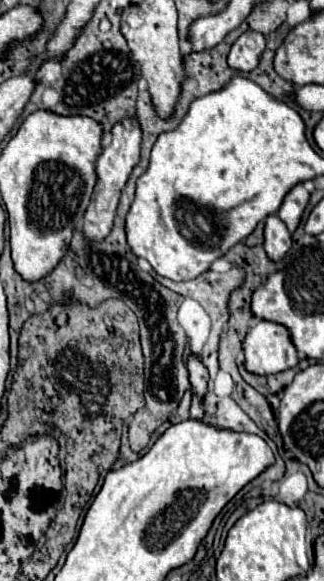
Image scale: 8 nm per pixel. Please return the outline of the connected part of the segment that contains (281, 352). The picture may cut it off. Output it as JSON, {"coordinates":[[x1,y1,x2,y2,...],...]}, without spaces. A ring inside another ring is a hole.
{"coordinates":[[267,320,257,322,243,340,245,368,251,374,267,376,297,366,297,350,287,336,287,328]]}

